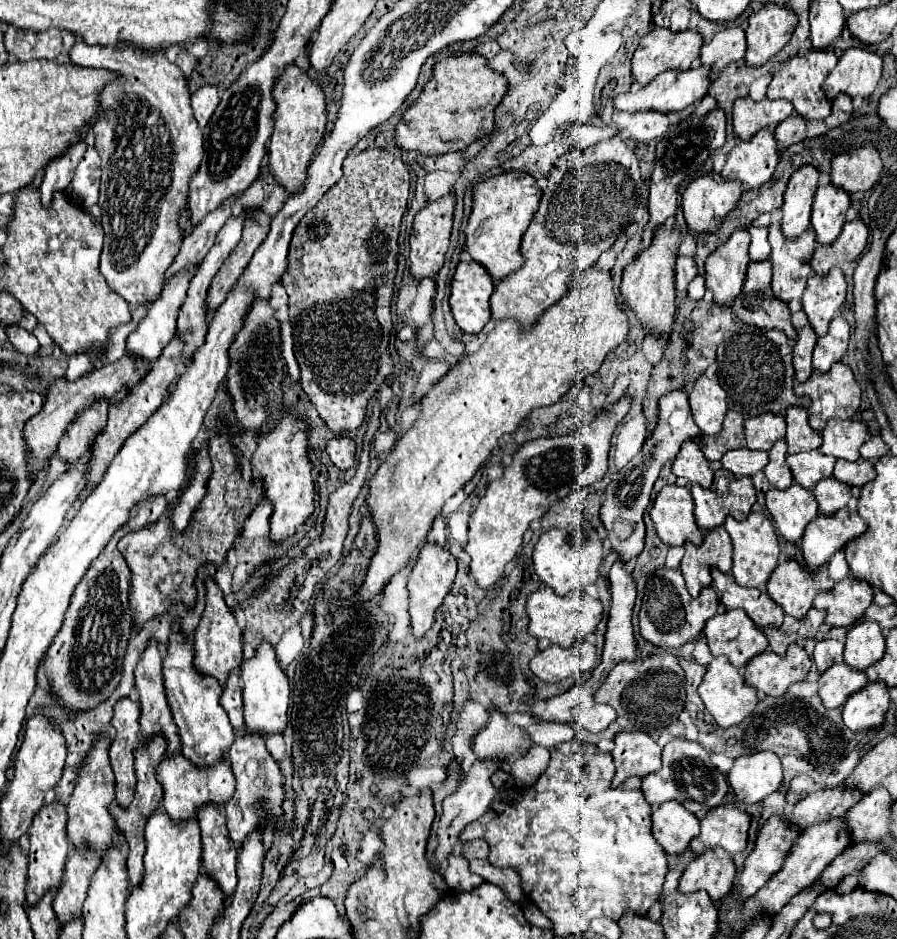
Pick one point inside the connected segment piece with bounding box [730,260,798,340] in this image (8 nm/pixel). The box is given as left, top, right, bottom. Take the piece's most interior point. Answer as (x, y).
(756, 305)

